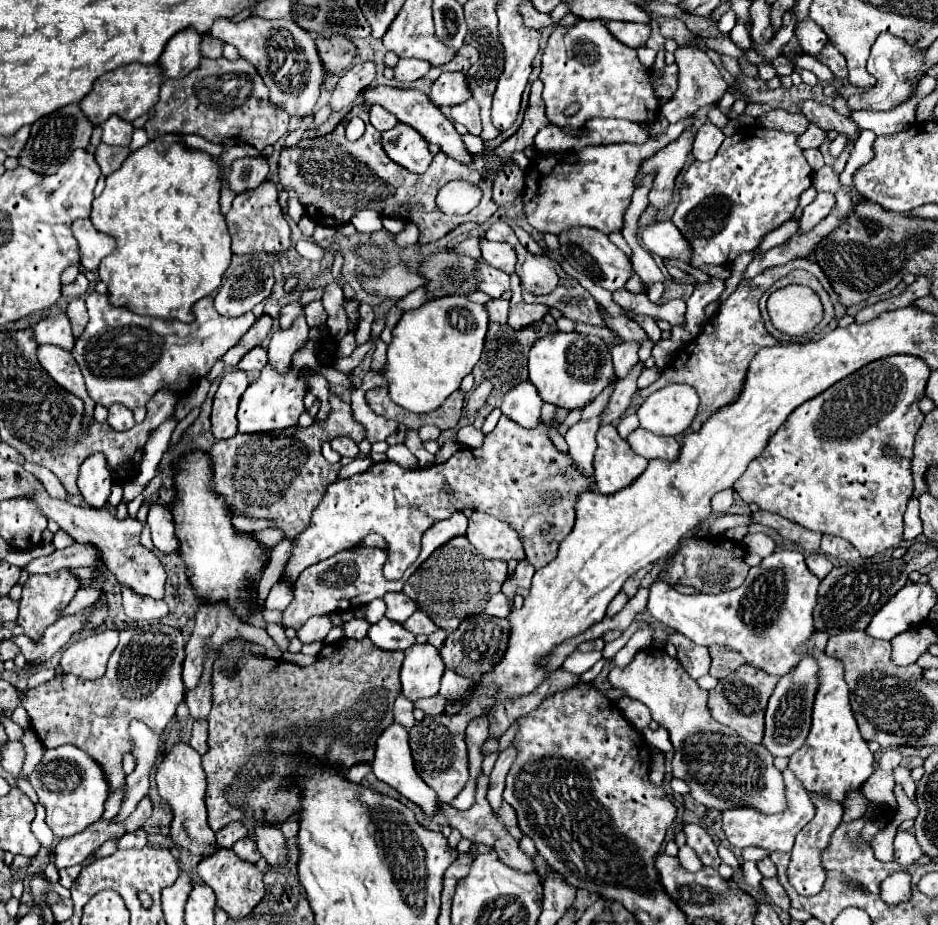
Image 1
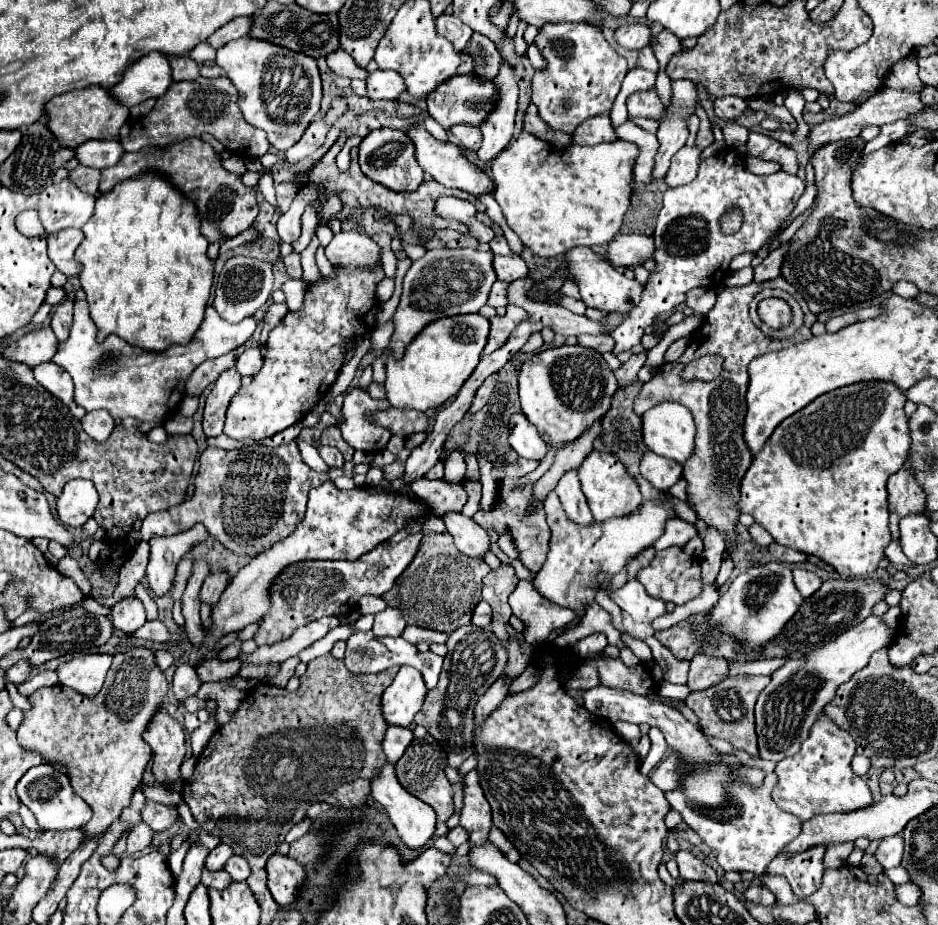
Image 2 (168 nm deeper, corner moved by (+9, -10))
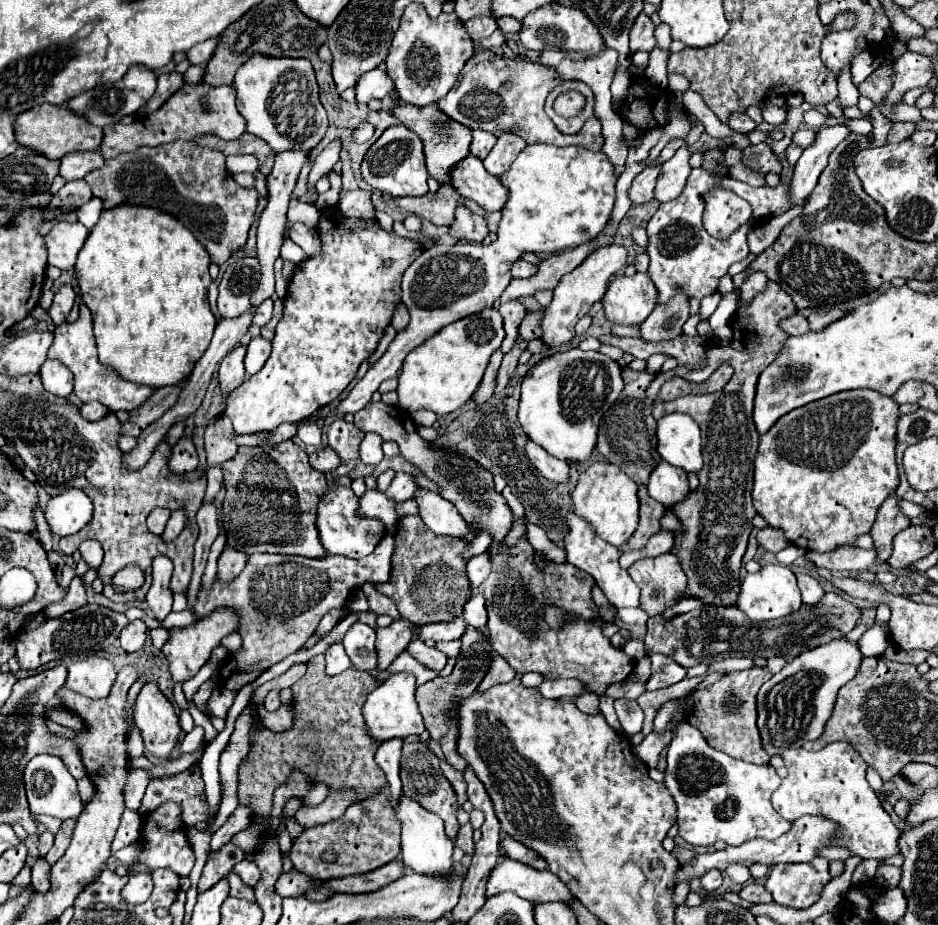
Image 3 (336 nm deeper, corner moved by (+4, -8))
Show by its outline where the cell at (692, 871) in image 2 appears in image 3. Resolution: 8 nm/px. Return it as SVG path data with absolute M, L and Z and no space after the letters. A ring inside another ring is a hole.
M709 870L709 872L705 872L703 876L701 876L701 886L703 886L703 890L707 890L707 892L715 892L719 886L721 886L721 872L719 870Z

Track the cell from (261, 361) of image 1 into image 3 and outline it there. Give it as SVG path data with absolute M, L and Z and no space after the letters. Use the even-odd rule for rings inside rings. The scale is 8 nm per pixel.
M253 338L247 346L247 354L245 354L245 370L249 376L257 374L261 370L261 366L265 364L265 360L271 354L271 342L265 338Z

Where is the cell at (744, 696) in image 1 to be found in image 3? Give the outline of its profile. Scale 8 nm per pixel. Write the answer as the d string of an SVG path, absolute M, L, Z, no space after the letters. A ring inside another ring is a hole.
M755 666L751 670L731 672L723 680L707 686L705 690L695 692L687 702L685 716L693 726L697 726L701 730L701 734L705 736L709 746L713 746L733 758L751 762L751 764L767 764L769 754L765 754L765 750L761 746L759 730L755 724L755 720L757 720L755 698L757 698L759 688L771 676L773 674L767 668L759 668L759 666Z

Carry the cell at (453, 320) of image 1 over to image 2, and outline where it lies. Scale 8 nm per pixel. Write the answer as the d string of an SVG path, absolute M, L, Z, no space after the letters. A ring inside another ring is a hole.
M462 314L452 318L440 318L428 324L412 344L408 344L400 362L394 358L386 366L386 394L394 408L420 410L440 408L446 400L454 398L468 376L474 372L480 354L488 342L490 320L480 314Z

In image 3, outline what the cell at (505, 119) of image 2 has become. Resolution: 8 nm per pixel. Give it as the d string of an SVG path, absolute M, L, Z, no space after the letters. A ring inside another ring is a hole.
M511 132L501 134L497 138L497 144L493 146L493 150L483 160L487 172L491 172L495 176L501 176L513 164L513 158L517 158L517 154L521 152L521 148L525 144L527 142L521 136L517 136L517 134L511 134Z

